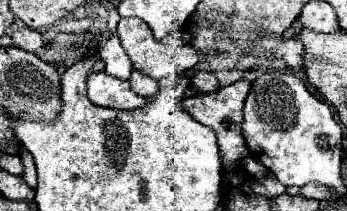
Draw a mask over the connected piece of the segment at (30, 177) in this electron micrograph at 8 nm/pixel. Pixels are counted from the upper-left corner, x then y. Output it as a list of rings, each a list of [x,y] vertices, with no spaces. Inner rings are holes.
[[[21,147],[19,149],[19,157],[21,157],[21,161],[23,161],[23,165],[25,165],[25,173],[23,173],[23,179],[25,179],[25,183],[29,185],[29,187],[37,187],[37,171],[35,171],[35,163],[33,163],[33,157],[31,157],[31,153],[25,149],[25,147]]]

